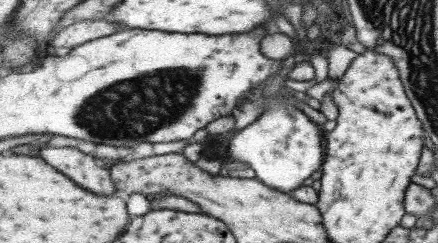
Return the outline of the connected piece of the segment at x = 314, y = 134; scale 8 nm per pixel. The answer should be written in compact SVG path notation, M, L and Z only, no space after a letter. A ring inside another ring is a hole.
M270 101L264 105L264 111L248 124L244 129L238 131L227 141L228 152L233 159L241 159L249 164L249 167L257 175L257 179L265 185L278 191L290 194L291 191L303 187L304 181L312 177L322 164L325 163L324 145L322 136L325 135L322 126L312 121L300 107L296 107L290 101Z

